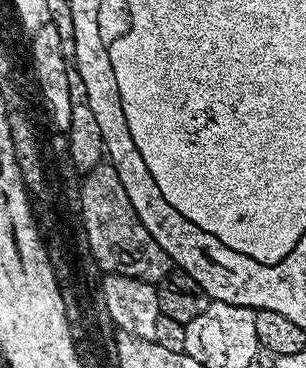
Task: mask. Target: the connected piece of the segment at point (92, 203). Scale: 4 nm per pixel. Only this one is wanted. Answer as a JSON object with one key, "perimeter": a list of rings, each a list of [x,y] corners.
{"perimeter":[[[100,163],[86,170],[84,177],[87,178],[83,185],[78,186],[79,213],[91,248],[91,261],[99,264],[104,274],[129,275],[133,279],[158,283],[171,272],[173,262],[161,243],[149,235],[137,211],[133,211],[133,203],[129,203],[129,195],[125,195],[117,171],[110,163]]]}

